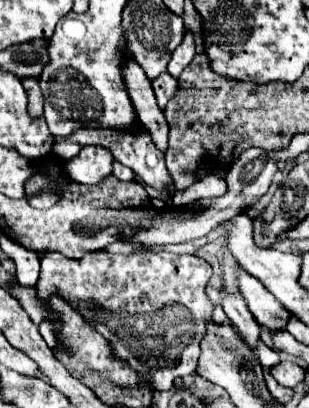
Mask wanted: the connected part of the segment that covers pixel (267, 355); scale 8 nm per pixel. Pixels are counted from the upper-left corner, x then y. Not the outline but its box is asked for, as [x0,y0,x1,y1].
[257,343,279,369]

